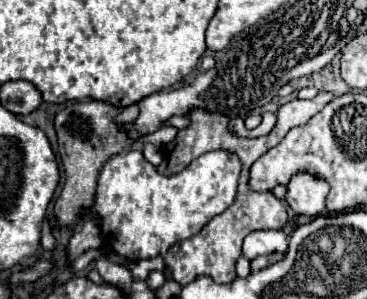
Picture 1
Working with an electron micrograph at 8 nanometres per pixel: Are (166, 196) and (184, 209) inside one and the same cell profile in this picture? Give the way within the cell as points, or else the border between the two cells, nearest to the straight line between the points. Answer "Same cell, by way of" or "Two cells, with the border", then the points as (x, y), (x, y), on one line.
Same cell, by way of (175, 203)

